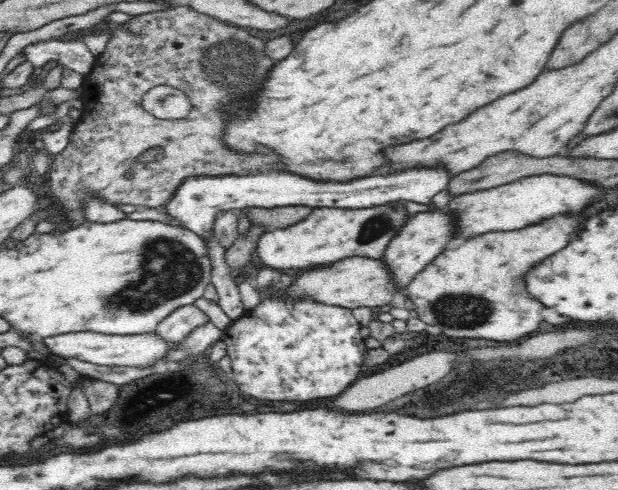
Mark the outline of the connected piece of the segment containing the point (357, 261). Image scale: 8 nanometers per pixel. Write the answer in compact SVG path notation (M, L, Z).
M356 256L336 261L335 263L314 270L306 270L295 276L286 288L277 292L266 293L258 291L259 299L274 300L274 298L289 298L291 302L300 300L316 300L320 304L332 304L340 308L372 308L372 306L384 306L391 304L394 296L399 293L397 286L393 284L391 274L383 265L383 260L372 260L368 257Z

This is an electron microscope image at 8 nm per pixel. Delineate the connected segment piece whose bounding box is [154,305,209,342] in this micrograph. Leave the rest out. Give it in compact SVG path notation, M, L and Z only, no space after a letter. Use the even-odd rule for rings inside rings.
M195 305L177 308L166 320L158 324L154 333L158 333L166 341L185 340L192 330L208 322L206 314Z

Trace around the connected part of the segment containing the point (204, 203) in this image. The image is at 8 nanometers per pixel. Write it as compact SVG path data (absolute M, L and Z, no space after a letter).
M444 163L435 165L416 165L402 172L392 172L384 176L354 180L350 184L314 184L292 174L256 174L254 176L229 175L224 178L212 176L192 176L180 184L172 200L166 204L168 214L181 220L186 229L195 232L205 242L211 263L211 282L218 295L217 304L232 323L240 320L246 308L238 291L238 276L233 275L225 261L225 248L214 236L214 220L220 212L233 210L238 212L248 207L274 208L274 206L328 206L328 208L361 209L370 208L397 201L416 202L431 205L436 193L448 189L452 182L452 171Z

